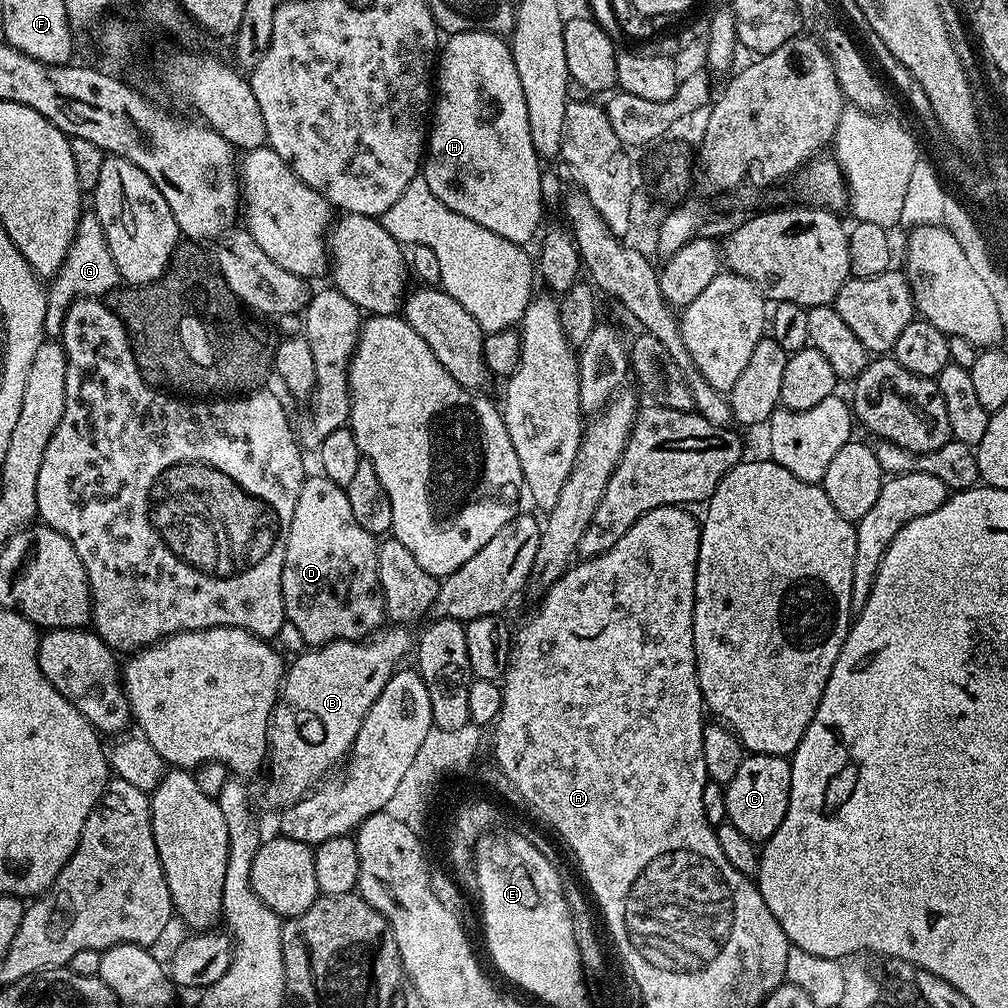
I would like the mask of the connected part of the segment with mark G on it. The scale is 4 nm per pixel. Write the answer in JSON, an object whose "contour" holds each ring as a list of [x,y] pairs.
{"contour":[[[95,214],[81,215],[79,222],[76,223],[76,233],[70,250],[59,272],[51,277],[50,287],[47,289],[45,333],[52,338],[59,337],[60,330],[64,327],[64,316],[75,300],[107,297],[108,293],[120,283],[120,271],[118,266],[114,266],[114,258],[110,254],[110,246],[106,242],[98,218]]]}

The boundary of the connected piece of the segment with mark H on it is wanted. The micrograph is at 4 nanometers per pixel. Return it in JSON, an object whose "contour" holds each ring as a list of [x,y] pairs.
{"contour":[[[454,32],[447,37],[448,41],[443,41],[438,52],[438,63],[434,68],[434,107],[430,112],[430,127],[426,132],[426,155],[422,160],[422,175],[426,186],[450,210],[470,218],[470,222],[478,222],[478,226],[486,226],[486,230],[494,230],[502,238],[510,242],[524,246],[527,240],[536,232],[536,227],[540,224],[540,215],[546,210],[546,203],[542,196],[542,189],[539,186],[539,178],[542,171],[541,157],[536,155],[534,142],[530,138],[529,115],[526,114],[525,95],[522,91],[522,84],[518,79],[518,70],[514,64],[512,49],[507,41],[496,36],[492,32]]]}

